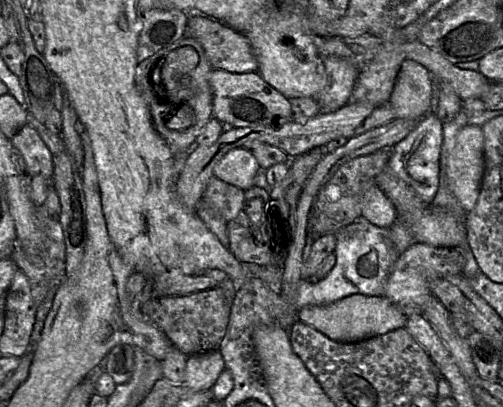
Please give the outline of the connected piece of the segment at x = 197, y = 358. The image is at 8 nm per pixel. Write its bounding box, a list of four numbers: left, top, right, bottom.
[182,350,224,391]

